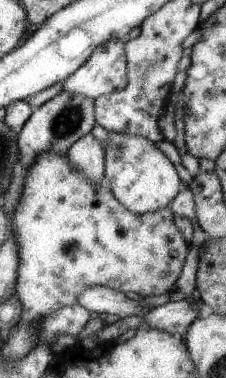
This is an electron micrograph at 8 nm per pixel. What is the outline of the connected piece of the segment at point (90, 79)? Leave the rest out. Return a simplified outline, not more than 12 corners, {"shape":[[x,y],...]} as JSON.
{"shape":[[126,38],[97,46],[61,90],[89,100],[127,84]]}

